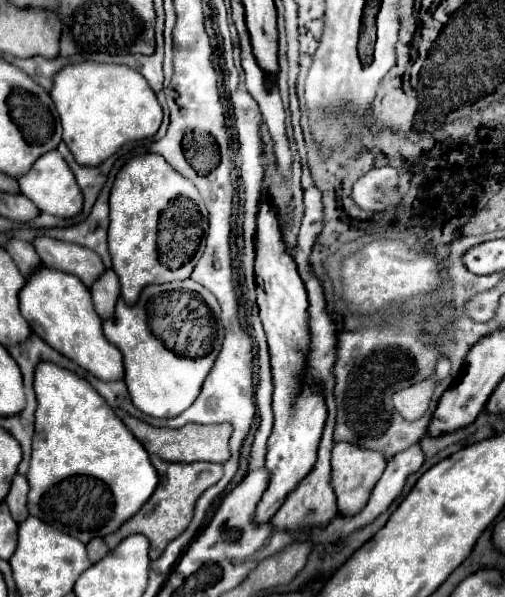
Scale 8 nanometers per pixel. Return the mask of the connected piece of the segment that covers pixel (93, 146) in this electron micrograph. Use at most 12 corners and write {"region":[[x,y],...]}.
{"region":[[76,63],[50,97],[80,165],[154,137],[162,107],[124,65]]}

